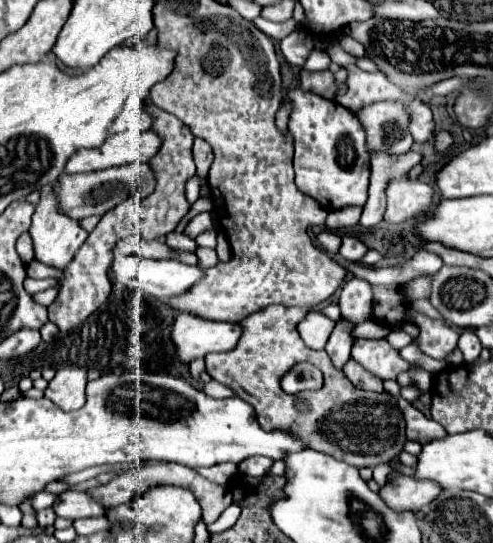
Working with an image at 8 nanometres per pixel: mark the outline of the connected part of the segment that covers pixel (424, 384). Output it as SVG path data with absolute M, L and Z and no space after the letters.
M422 368L419 369L409 369L403 373L400 373L396 381L400 387L405 385L414 384L420 389L421 393L432 392L433 383L435 383L435 377L431 373L425 371Z

